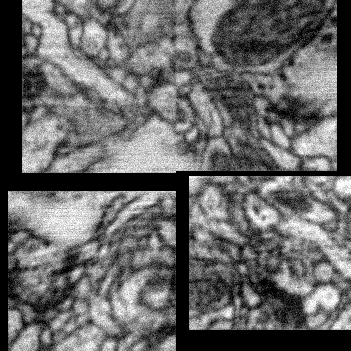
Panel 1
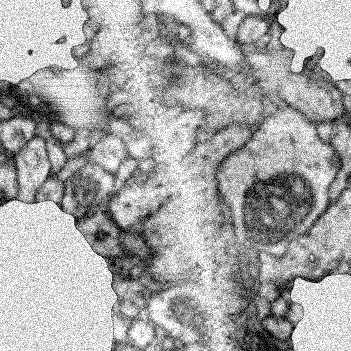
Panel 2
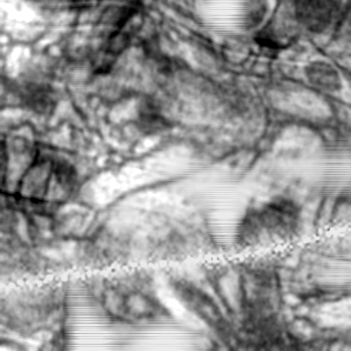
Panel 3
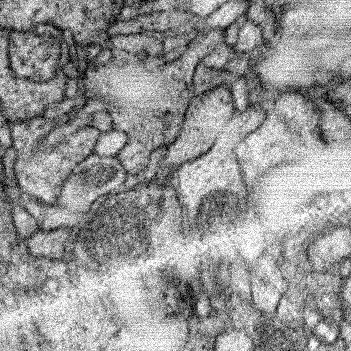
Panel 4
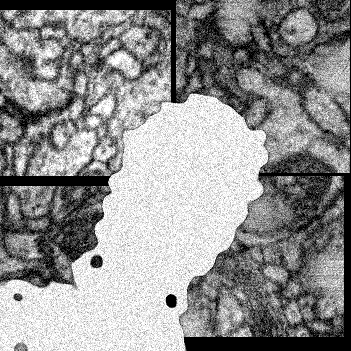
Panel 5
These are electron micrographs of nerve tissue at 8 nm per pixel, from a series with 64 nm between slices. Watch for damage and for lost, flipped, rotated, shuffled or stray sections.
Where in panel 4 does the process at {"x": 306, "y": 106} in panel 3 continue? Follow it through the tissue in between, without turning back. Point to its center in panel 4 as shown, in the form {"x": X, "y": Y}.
{"x": 342, "y": 139}

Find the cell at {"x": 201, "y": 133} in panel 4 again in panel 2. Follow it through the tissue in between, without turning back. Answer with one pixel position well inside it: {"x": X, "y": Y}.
{"x": 133, "y": 204}

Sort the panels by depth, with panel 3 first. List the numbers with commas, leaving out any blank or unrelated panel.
3, 2, 1, 5, 4

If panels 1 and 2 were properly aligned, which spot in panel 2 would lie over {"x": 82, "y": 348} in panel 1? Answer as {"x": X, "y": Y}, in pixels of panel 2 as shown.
{"x": 97, "y": 162}

